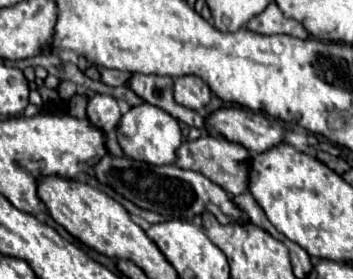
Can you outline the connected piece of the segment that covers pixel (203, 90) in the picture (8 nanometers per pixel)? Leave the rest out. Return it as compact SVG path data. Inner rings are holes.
M184 75L174 81L174 99L188 109L202 111L210 103L210 97L210 87L196 75Z

